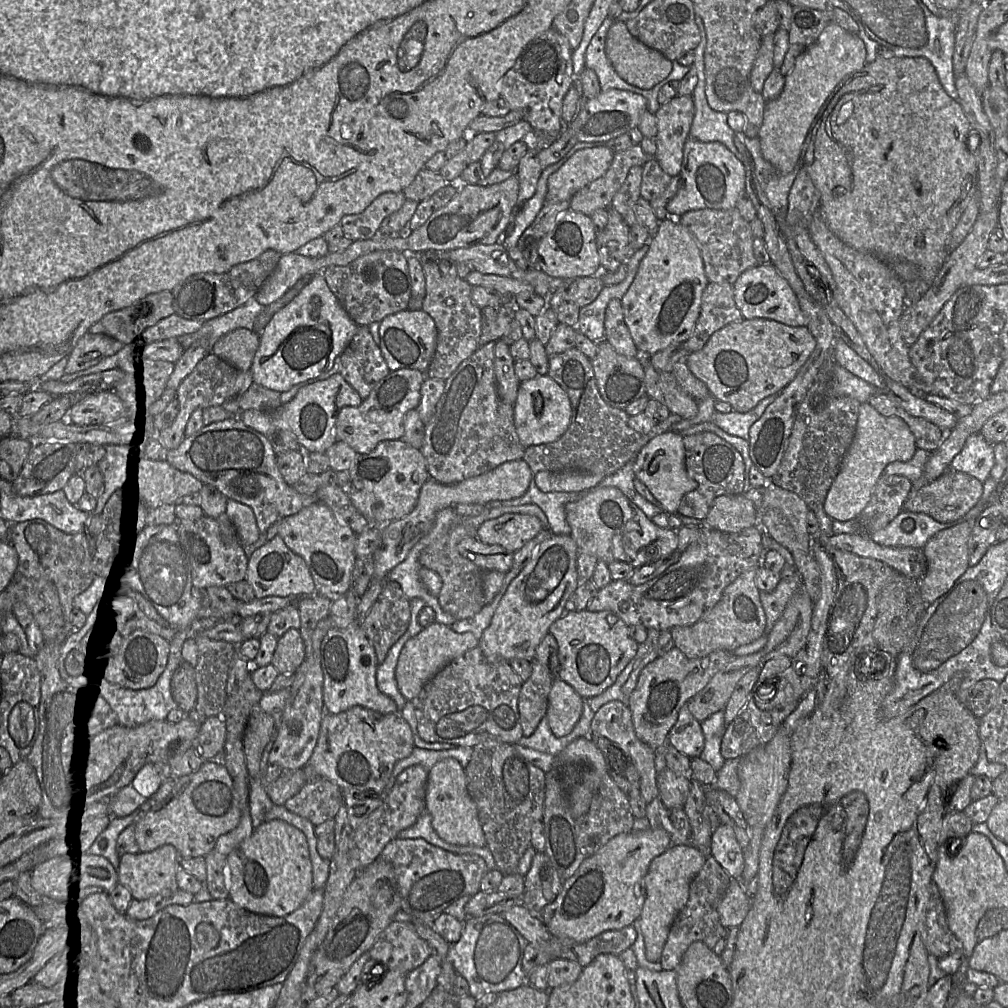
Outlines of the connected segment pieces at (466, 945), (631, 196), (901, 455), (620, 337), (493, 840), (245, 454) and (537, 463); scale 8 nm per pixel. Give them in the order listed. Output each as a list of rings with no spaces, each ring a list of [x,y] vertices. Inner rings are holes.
[[[500,913],[467,917],[460,939],[452,944],[448,957],[458,974],[469,983],[470,995],[480,999],[484,994],[518,988],[529,982],[523,969],[523,956],[528,941]]]
[[[633,166],[611,202],[610,207],[621,214],[629,227],[638,223],[635,215],[635,205],[641,197],[641,182],[642,166]]]
[[[862,403],[859,407],[853,442],[843,458],[839,473],[824,501],[826,514],[837,521],[857,520],[869,502],[873,489],[887,465],[909,461],[916,449],[915,437],[902,419],[885,417],[870,403]]]
[[[612,299],[609,301],[604,318],[605,338],[615,351],[627,357],[641,358],[628,327],[624,322],[621,300]]]
[[[488,738],[473,748],[465,773],[467,789],[477,806],[496,868],[504,875],[518,873],[520,859],[532,847],[532,825],[543,818],[546,773],[526,760],[514,745],[494,738]]]
[[[239,416],[211,423],[187,437],[178,448],[169,452],[166,461],[182,471],[192,474],[204,484],[215,487],[228,499],[249,506],[255,513],[260,534],[266,535],[268,529],[277,521],[295,515],[303,508],[319,502],[316,494],[300,494],[293,486],[284,481],[277,465],[277,454],[268,436],[247,426]]]
[[[574,346],[549,356],[547,375],[568,395],[572,408],[571,423],[556,441],[525,448],[522,460],[533,474],[574,470],[606,477],[634,461],[641,448],[650,441],[649,437],[629,427],[629,415],[624,409],[614,408],[603,400],[596,385],[591,360],[586,355]]]

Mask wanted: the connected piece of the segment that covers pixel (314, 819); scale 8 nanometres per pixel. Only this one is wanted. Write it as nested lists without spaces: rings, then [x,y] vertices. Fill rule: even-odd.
[[[315,778],[308,781],[296,795],[288,799],[284,806],[290,812],[306,818],[314,826],[318,826],[335,818],[344,803],[343,800],[343,791],[338,785],[325,778]]]

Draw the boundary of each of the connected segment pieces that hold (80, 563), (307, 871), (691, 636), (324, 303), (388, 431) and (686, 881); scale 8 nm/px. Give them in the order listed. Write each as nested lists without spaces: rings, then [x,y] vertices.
[[[35,519],[11,524],[7,540],[18,554],[18,576],[50,580],[56,586],[68,638],[75,630],[70,617],[73,600],[84,592],[96,577],[93,558],[84,533],[66,534],[43,520]]]
[[[282,820],[263,822],[226,856],[229,899],[256,914],[283,917],[298,909],[314,890],[307,838]]]
[[[756,568],[740,574],[722,592],[720,600],[696,623],[690,626],[674,627],[669,632],[674,647],[689,658],[702,658],[714,651],[733,652],[749,644],[764,633],[766,616],[760,601],[760,591],[755,584]]]
[[[318,273],[266,325],[250,369],[254,382],[287,392],[300,382],[327,373],[358,327],[329,288],[323,274]]]
[[[402,368],[390,371],[359,406],[340,409],[335,424],[336,439],[347,443],[357,454],[372,452],[377,444],[384,440],[402,439],[405,414],[418,407],[425,378],[426,373],[416,369]]]
[[[686,844],[670,846],[650,863],[644,878],[645,901],[639,916],[646,958],[650,962],[660,962],[671,926],[686,905],[690,884],[704,866],[706,859],[707,857],[692,844]]]

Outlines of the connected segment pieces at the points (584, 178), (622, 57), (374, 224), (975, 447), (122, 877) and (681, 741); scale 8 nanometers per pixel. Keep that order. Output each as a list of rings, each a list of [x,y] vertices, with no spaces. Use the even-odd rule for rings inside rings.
[[[606,146],[576,151],[548,177],[546,203],[569,201],[577,191],[600,178],[608,170],[614,155]]]
[[[624,22],[615,23],[608,30],[605,53],[617,74],[624,81],[643,90],[653,88],[666,79],[672,71],[672,61],[635,38]]]
[[[386,192],[379,195],[364,211],[346,215],[340,224],[344,237],[352,241],[371,239],[379,234],[382,221],[405,203],[404,192]]]
[[[981,433],[970,435],[962,450],[954,457],[950,470],[967,473],[984,483],[990,476],[990,471],[995,465],[994,446],[988,443]]]
[[[171,844],[151,852],[126,853],[120,858],[118,884],[128,888],[136,900],[155,897],[162,891],[177,891],[179,865],[179,853]]]
[[[687,703],[679,710],[667,742],[689,758],[700,757],[705,747],[705,737],[701,723],[692,716]]]

